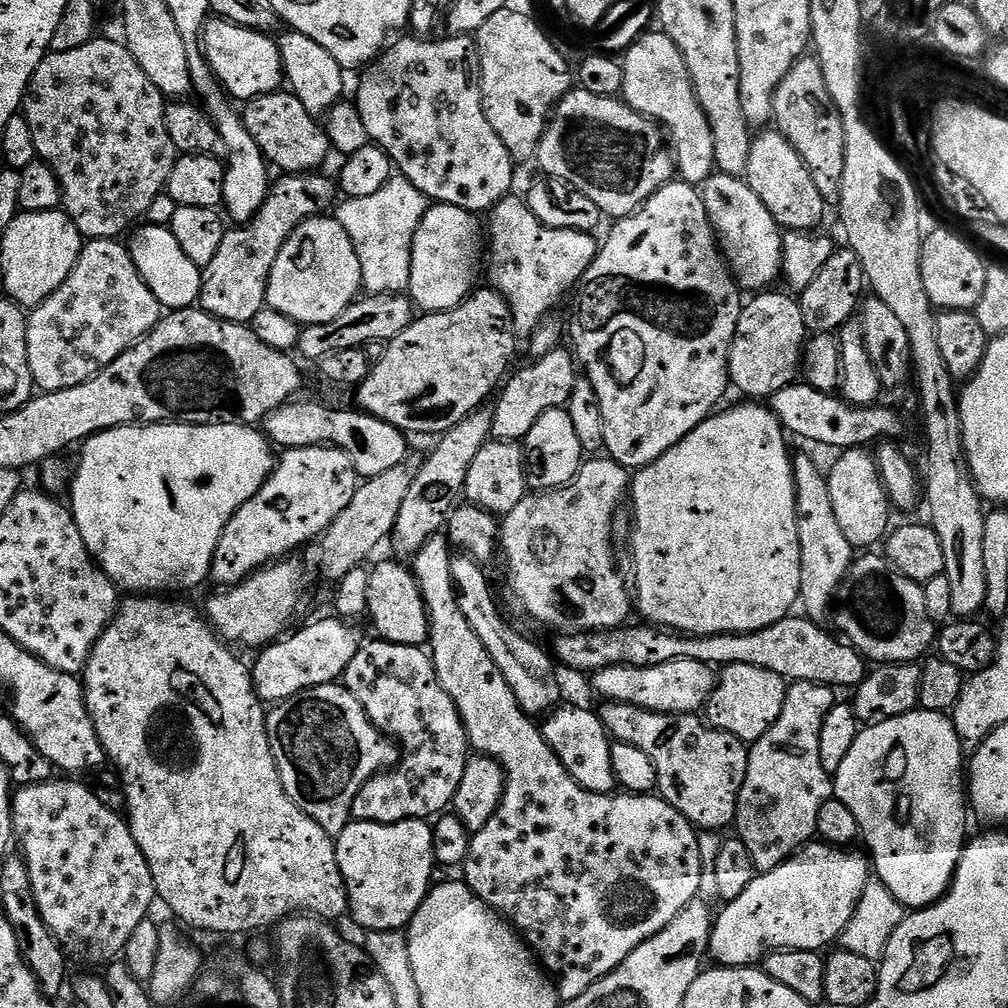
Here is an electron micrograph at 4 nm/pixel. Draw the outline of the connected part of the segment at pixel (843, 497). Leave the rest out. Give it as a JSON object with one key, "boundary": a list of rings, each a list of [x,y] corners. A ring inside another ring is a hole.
{"boundary":[[[849,448],[841,451],[836,465],[827,469],[830,486],[830,502],[834,502],[834,518],[838,518],[838,526],[842,526],[842,534],[850,541],[853,549],[868,550],[871,544],[885,539],[890,531],[888,512],[890,501],[888,491],[880,479],[880,468],[876,457],[864,448]]]}

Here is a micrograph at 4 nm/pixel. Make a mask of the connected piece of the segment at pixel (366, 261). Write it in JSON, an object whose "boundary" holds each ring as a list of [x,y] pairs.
{"boundary":[[[396,174],[375,194],[367,198],[347,198],[343,203],[335,209],[334,216],[349,234],[357,251],[363,291],[373,296],[407,293],[411,278],[412,243],[419,223],[429,210],[428,197],[418,190],[418,186]]]}

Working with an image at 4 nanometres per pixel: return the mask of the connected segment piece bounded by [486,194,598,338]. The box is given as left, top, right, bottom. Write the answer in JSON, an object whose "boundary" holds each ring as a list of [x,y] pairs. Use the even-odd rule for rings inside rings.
{"boundary":[[[509,194],[499,200],[486,216],[486,274],[487,283],[503,296],[504,301],[512,311],[512,326],[521,337],[531,337],[532,331],[551,317],[552,312],[564,300],[564,295],[572,287],[584,280],[586,270],[594,262],[598,251],[598,240],[592,232],[579,232],[578,230],[558,230],[547,228],[530,210],[527,199]]]}

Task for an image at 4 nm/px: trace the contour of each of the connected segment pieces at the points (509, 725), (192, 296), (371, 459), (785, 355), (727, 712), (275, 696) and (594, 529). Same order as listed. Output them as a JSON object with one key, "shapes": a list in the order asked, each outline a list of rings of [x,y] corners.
{"shapes":[[[[447,535],[432,536],[410,564],[410,571],[416,577],[416,581],[420,583],[430,613],[430,655],[442,686],[450,694],[450,698],[456,704],[456,709],[464,718],[464,727],[468,729],[469,745],[479,755],[497,760],[504,767],[506,777],[504,798],[498,806],[498,810],[490,818],[490,822],[486,822],[486,826],[481,832],[475,833],[471,837],[468,845],[468,859],[462,865],[462,871],[464,871],[462,880],[480,900],[485,900],[495,912],[511,921],[516,931],[520,933],[528,947],[538,957],[539,963],[550,973],[559,999],[567,1002],[578,998],[587,988],[594,986],[594,982],[598,982],[603,976],[613,972],[635,948],[642,946],[642,942],[646,942],[666,926],[670,926],[670,922],[674,922],[674,918],[678,918],[678,914],[682,914],[684,907],[690,901],[697,899],[700,879],[703,874],[703,860],[699,854],[699,835],[693,824],[659,795],[591,792],[578,782],[574,782],[574,778],[566,770],[566,766],[562,764],[558,754],[546,742],[537,721],[520,709],[518,698],[514,698],[514,690],[510,690],[510,682],[506,682],[506,678],[502,678],[502,670],[498,670],[498,666],[494,666],[494,658],[490,658],[490,654],[486,654],[486,646],[482,646],[478,634],[474,634],[470,622],[466,622],[466,617],[458,606],[456,587],[450,574],[453,553],[448,552],[448,548],[450,549],[450,541]]],[[[147,223],[139,225],[131,236],[128,241],[131,258],[161,307],[169,311],[193,307],[200,298],[203,271],[186,256],[171,229],[165,225]]],[[[299,400],[283,404],[278,410],[270,413],[262,422],[264,435],[268,437],[269,441],[277,449],[323,448],[325,446],[340,448],[346,454],[350,454],[350,458],[356,467],[357,477],[364,480],[378,478],[378,474],[386,474],[386,470],[391,470],[394,466],[401,464],[403,460],[409,459],[409,437],[401,432],[400,429],[395,428],[390,422],[379,420],[377,416],[371,416],[369,412],[361,412],[359,410],[347,412],[344,408],[327,408],[326,405],[319,404],[316,400]]],[[[764,290],[759,294],[751,297],[752,301],[745,303],[740,309],[740,317],[738,318],[738,326],[734,334],[734,342],[732,343],[732,350],[728,355],[728,378],[733,389],[737,388],[741,392],[741,397],[744,398],[770,398],[774,394],[778,394],[778,390],[782,390],[786,386],[797,383],[798,373],[802,368],[802,357],[804,355],[804,345],[806,337],[809,335],[808,327],[804,325],[802,318],[802,310],[800,309],[800,301],[795,295],[789,294],[787,291],[776,292],[777,290]]],[[[732,664],[719,673],[716,692],[708,699],[706,719],[713,728],[720,728],[745,742],[760,740],[774,726],[786,702],[788,684],[778,674],[758,666]]],[[[340,618],[331,619],[316,620],[313,624],[298,629],[296,633],[293,631],[267,645],[257,655],[261,656],[257,658],[256,665],[251,665],[250,671],[257,697],[261,701],[275,706],[300,692],[323,684],[335,684],[343,677],[346,666],[350,666],[350,658],[358,654],[362,637],[356,626],[351,623]]],[[[588,458],[580,465],[578,474],[564,488],[555,488],[553,492],[542,492],[539,494],[526,494],[514,510],[510,510],[507,516],[503,517],[500,524],[499,547],[504,552],[504,560],[508,563],[508,588],[512,591],[514,599],[520,603],[520,608],[532,620],[545,624],[548,628],[557,628],[555,631],[560,634],[587,634],[590,632],[603,632],[615,630],[629,623],[628,615],[634,612],[634,600],[630,595],[630,588],[624,585],[620,572],[616,569],[616,548],[612,545],[612,535],[616,532],[616,515],[620,507],[625,507],[630,496],[630,472],[622,467],[619,462],[611,458]]]]}

